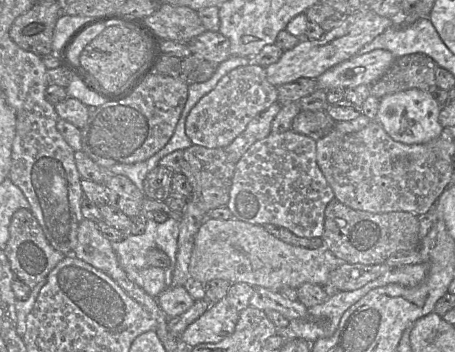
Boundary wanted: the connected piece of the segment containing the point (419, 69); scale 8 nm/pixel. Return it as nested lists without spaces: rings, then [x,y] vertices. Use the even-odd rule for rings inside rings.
[[[423,53],[396,57],[388,71],[370,85],[370,94],[382,97],[408,89],[420,89],[433,94],[437,89],[439,65]]]

